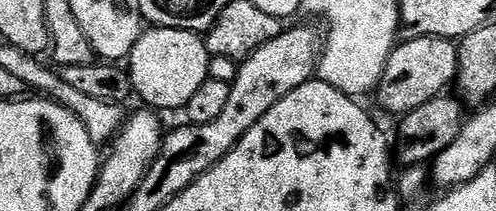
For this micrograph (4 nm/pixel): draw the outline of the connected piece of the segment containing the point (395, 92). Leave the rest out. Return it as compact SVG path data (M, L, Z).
M414 36L403 42L393 47L380 83L374 89L374 96L380 99L381 106L399 114L413 112L422 106L422 102L430 102L430 98L441 95L447 89L444 87L453 83L460 57L457 45L440 36Z

